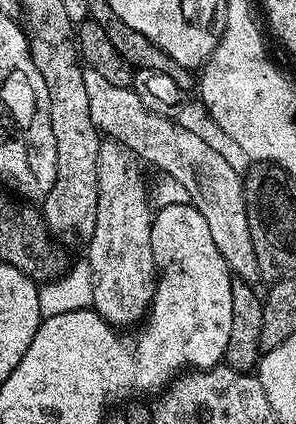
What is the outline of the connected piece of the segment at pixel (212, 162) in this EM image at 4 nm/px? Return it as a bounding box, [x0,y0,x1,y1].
[85,68,261,282]

